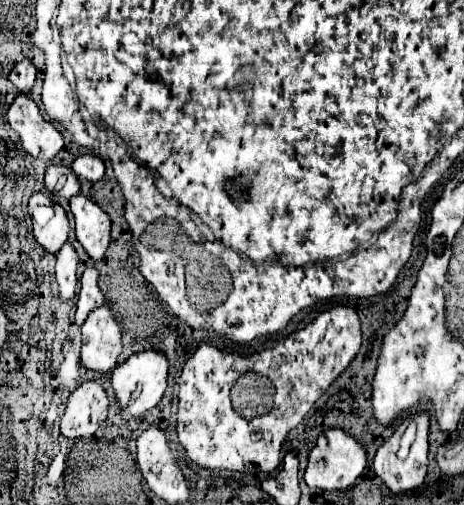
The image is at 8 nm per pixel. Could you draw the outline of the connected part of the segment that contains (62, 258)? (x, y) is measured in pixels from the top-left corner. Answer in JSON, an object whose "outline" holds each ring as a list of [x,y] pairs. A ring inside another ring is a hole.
{"outline":[[[64,245],[56,255],[56,283],[62,301],[70,301],[76,295],[76,265],[78,255],[72,245]]]}

